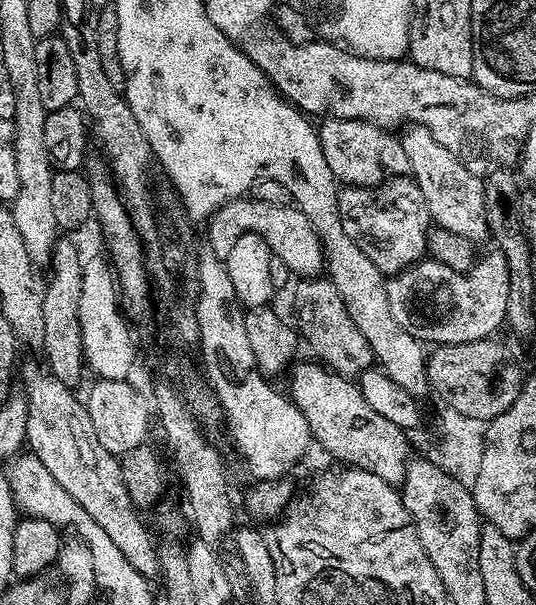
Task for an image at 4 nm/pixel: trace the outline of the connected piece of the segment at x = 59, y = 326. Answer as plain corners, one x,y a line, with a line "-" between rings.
60,237
51,250
49,272
51,279
46,280
41,305
41,321
43,337
41,348
47,354
46,366
53,377
67,387
78,388
78,383
85,374
85,362
82,347
81,321
78,320
78,305
81,304
81,281
83,280
83,263
79,259
79,251
70,243
70,238

